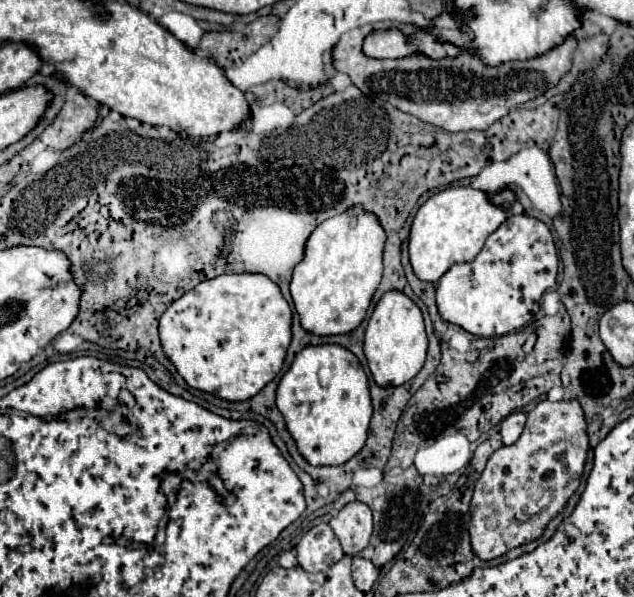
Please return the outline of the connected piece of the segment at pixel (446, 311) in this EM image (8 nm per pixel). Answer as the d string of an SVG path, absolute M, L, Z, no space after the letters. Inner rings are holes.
M527 214L509 216L487 238L483 250L475 256L473 262L453 264L441 276L437 284L437 306L443 320L457 324L475 336L483 336L483 338L503 336L527 326L535 318L535 314L539 312L539 300L543 292L555 286L557 270L559 270L559 260L557 260L557 248L555 248L551 230L533 216L527 216Z

